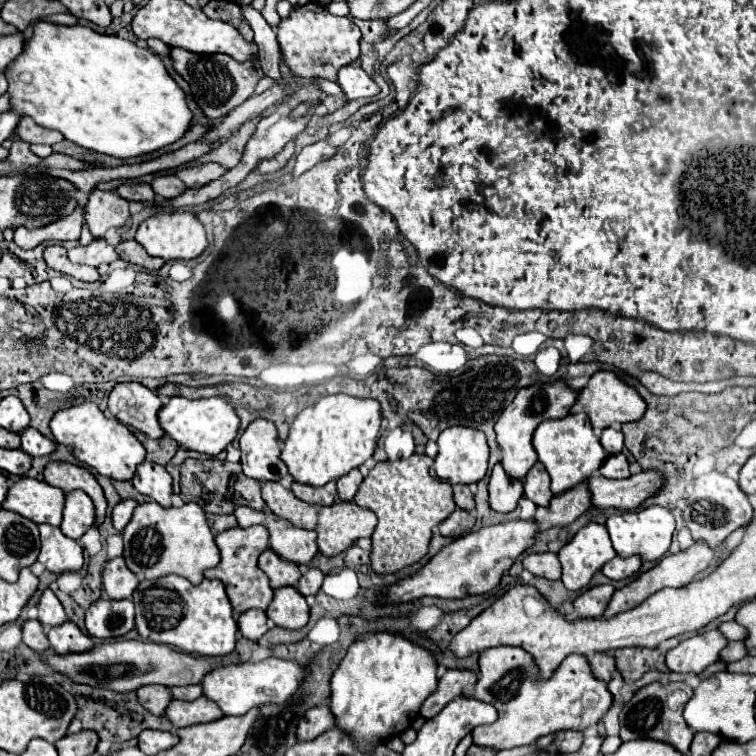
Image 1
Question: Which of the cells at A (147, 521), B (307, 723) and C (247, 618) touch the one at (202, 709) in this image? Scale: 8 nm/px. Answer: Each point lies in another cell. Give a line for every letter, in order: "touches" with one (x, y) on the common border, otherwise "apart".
A: apart
B: apart
C: apart

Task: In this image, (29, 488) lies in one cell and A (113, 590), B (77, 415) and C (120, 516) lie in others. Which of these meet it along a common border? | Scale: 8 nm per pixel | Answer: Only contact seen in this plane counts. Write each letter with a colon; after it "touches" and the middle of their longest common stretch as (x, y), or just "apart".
A: apart
B: apart
C: apart

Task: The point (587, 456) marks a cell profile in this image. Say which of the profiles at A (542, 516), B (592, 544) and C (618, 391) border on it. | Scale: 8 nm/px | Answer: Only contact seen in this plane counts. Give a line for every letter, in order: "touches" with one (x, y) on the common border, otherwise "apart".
A: touches (571, 487)
B: apart
C: touches (589, 421)

